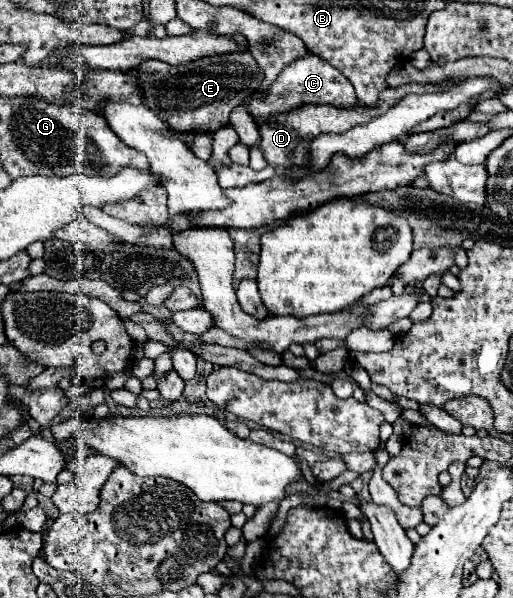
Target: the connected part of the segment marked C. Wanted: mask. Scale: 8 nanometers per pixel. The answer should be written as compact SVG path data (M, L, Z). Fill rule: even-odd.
M308 54L296 62L292 62L284 72L276 78L276 82L270 86L270 92L266 94L252 94L246 104L248 112L256 120L268 120L268 116L278 112L288 112L302 104L332 104L332 106L352 106L356 102L354 88L348 78L344 78L332 64L322 60L320 56Z

